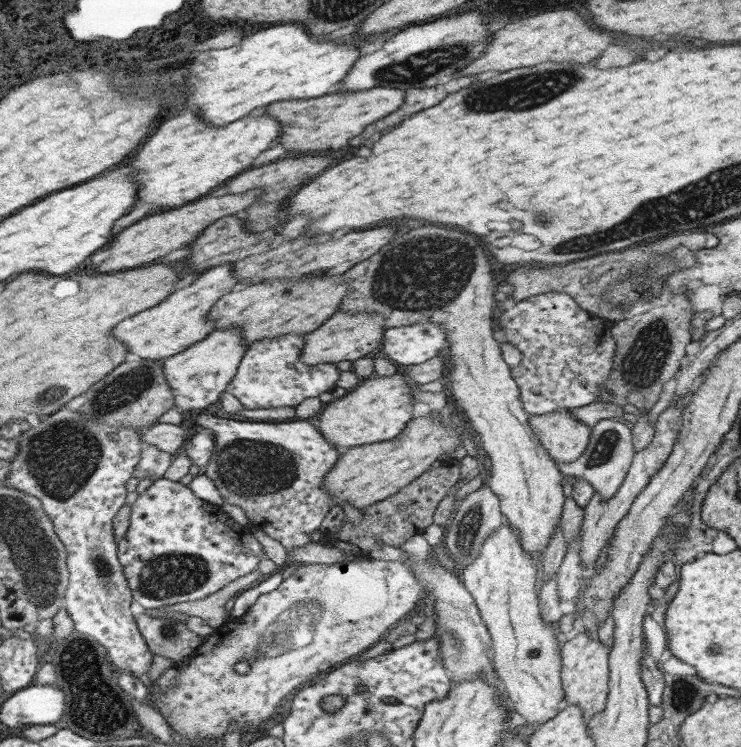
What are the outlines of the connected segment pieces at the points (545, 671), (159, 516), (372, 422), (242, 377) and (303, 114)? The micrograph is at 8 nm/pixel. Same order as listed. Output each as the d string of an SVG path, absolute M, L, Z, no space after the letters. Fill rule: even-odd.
M505 520L485 541L478 558L464 568L459 577L466 590L474 598L481 619L487 626L493 642L492 663L502 689L513 703L516 713L526 720L524 728L532 731L550 722L564 707L564 688L562 687L560 649L563 639L555 634L555 629L543 621L539 611L537 574L540 559L533 558L521 545L519 534Z
M156 479L153 484L139 495L137 500L131 505L130 524L125 534L125 537L117 543L117 557L122 565L124 576L128 581L128 586L132 591L132 598L134 601L139 602L145 609L147 608L160 608L163 606L175 605L176 603L195 601L206 598L226 586L229 582L237 578L250 574L257 568L258 563L266 558L260 543L253 535L251 528L241 525L236 522L229 514L224 512L224 509L219 505L212 505L207 501L201 500L196 497L192 490L180 481L172 482L162 479Z
M397 371L391 376L373 376L349 390L343 397L333 399L323 405L320 416L316 417L316 428L336 448L345 450L354 446L390 441L396 438L407 422L412 420L413 405L410 390L418 390L418 385L407 382L407 376Z
M282 335L274 339L262 339L252 343L246 349L234 378L227 386L227 392L233 394L250 410L256 408L278 408L278 406L296 407L305 398L318 397L322 392L332 392L341 371L334 362L324 362L308 366L300 359L304 349L304 336Z
M377 86L356 92L332 92L316 98L284 100L263 107L260 113L270 114L281 124L279 143L286 148L287 156L320 152L320 150L338 150L344 148L373 122L387 117L391 112L403 106L405 91Z

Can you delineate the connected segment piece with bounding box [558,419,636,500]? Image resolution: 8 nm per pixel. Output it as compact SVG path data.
M602 419L592 427L590 442L580 458L572 463L561 462L558 467L564 476L573 475L584 479L601 496L601 500L610 500L624 483L635 454L631 429L626 422Z

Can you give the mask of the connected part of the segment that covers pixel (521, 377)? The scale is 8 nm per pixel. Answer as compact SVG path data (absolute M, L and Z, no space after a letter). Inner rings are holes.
M556 289L552 292L532 295L526 300L517 301L517 304L513 308L505 310L500 318L498 318L498 324L500 324L500 329L505 336L504 340L510 342L512 347L521 352L523 359L518 366L511 368L511 375L512 378L517 382L522 406L530 416L536 414L546 414L550 411L557 409L560 410L562 407L574 409L575 407L586 406L587 404L596 402L596 400L598 400L601 388L609 379L609 374L611 373L613 365L613 356L616 349L616 342L614 339L612 339L611 334L611 328L614 324L613 322L605 320L602 317L594 316L586 309L580 308L578 303L569 294L564 294L562 290Z

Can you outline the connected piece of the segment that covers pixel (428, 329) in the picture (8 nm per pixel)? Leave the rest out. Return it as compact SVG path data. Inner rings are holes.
M418 322L386 329L380 352L398 367L419 365L448 348L448 337L442 324Z

